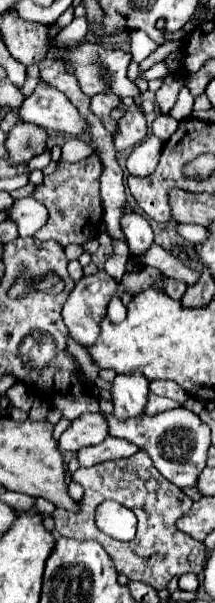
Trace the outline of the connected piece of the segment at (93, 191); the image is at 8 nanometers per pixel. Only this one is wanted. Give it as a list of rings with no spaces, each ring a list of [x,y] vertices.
[[[96,154],[80,162],[60,162],[58,170],[50,176],[44,176],[44,182],[34,188],[32,198],[42,202],[48,210],[48,222],[34,234],[38,240],[56,240],[62,246],[68,244],[86,244],[94,240],[102,226],[102,200],[100,200],[100,172],[102,164]]]

